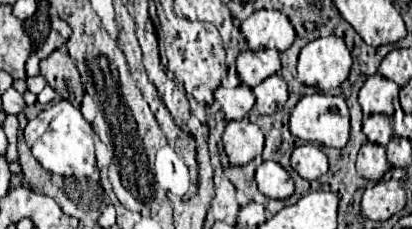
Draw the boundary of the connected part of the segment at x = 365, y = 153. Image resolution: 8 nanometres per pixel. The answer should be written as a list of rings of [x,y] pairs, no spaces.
[[[362,145],[358,159],[356,159],[356,171],[370,181],[380,181],[386,171],[390,171],[390,163],[386,159],[386,147],[382,145]]]

